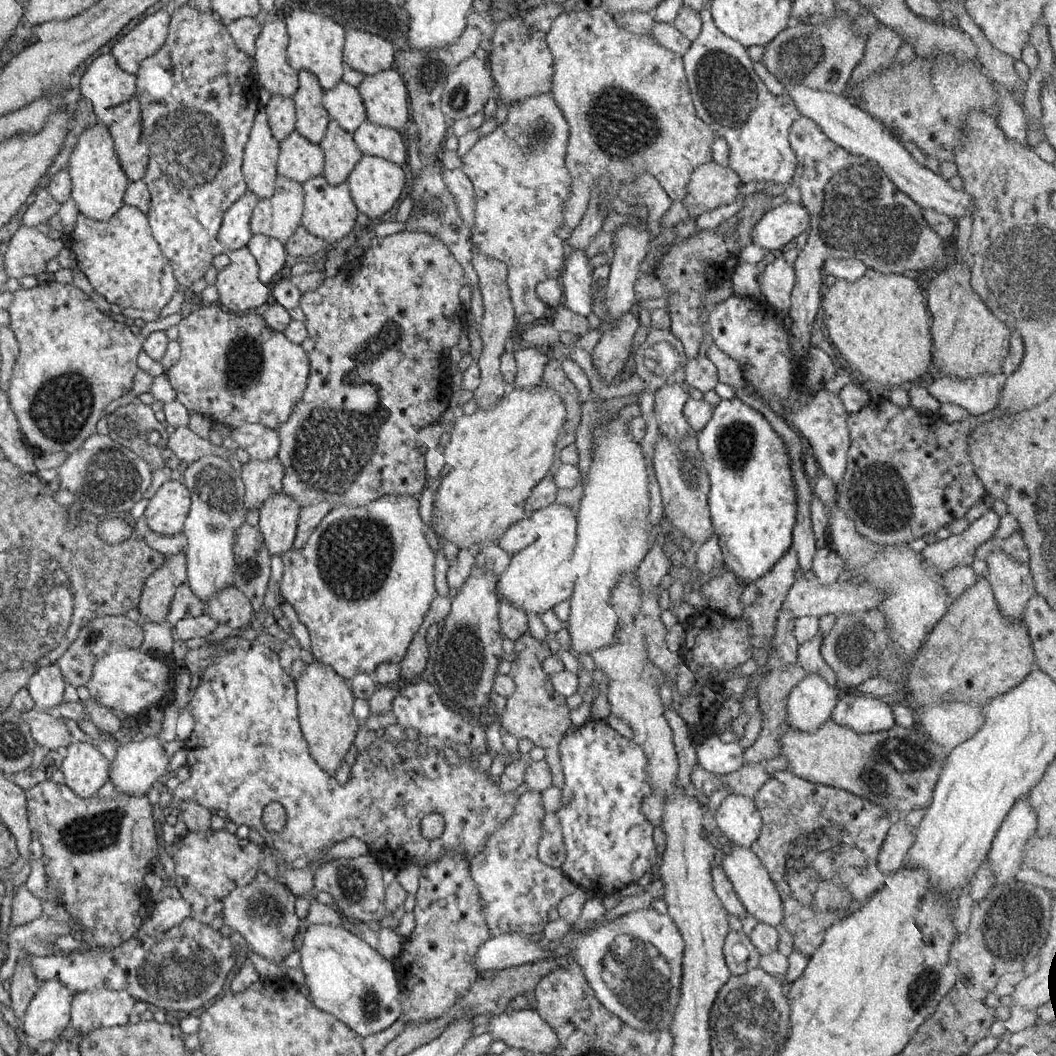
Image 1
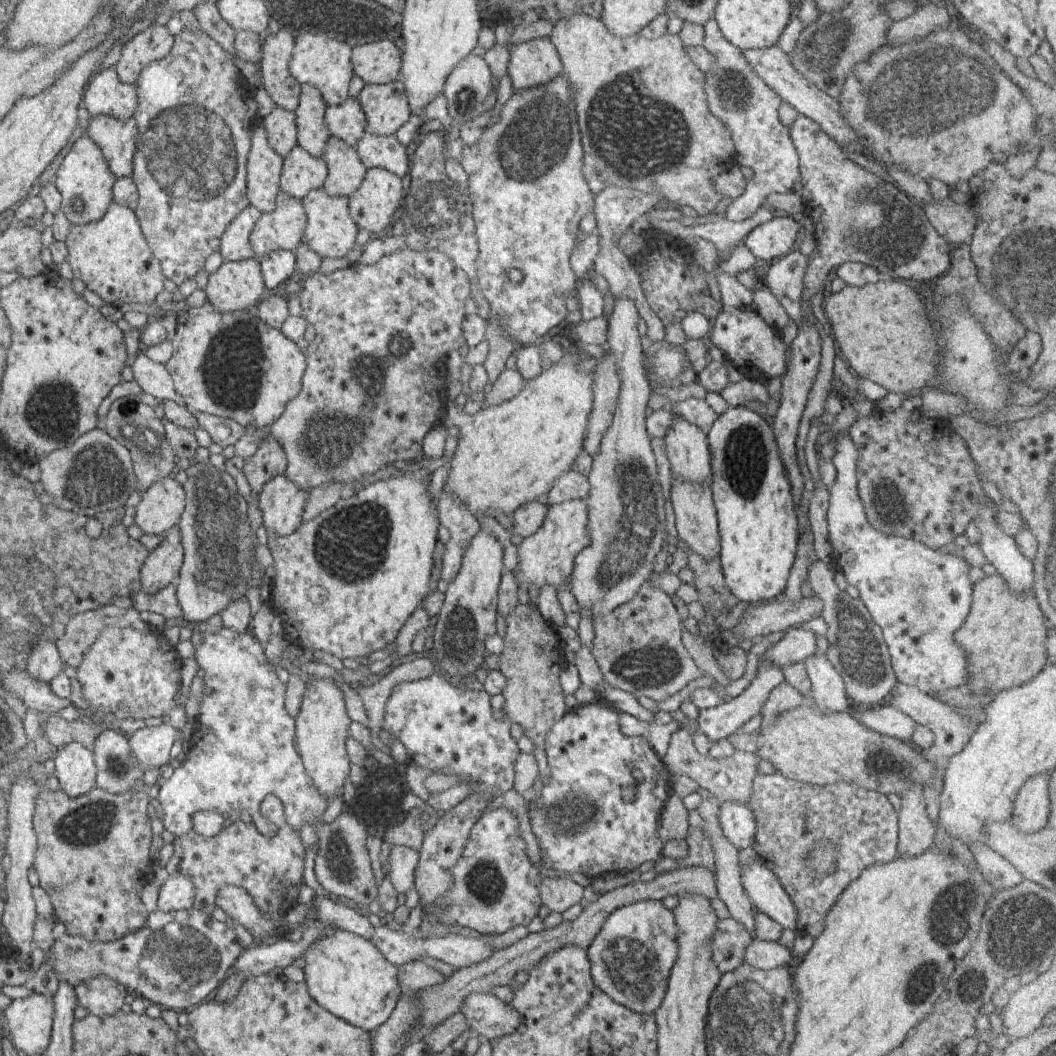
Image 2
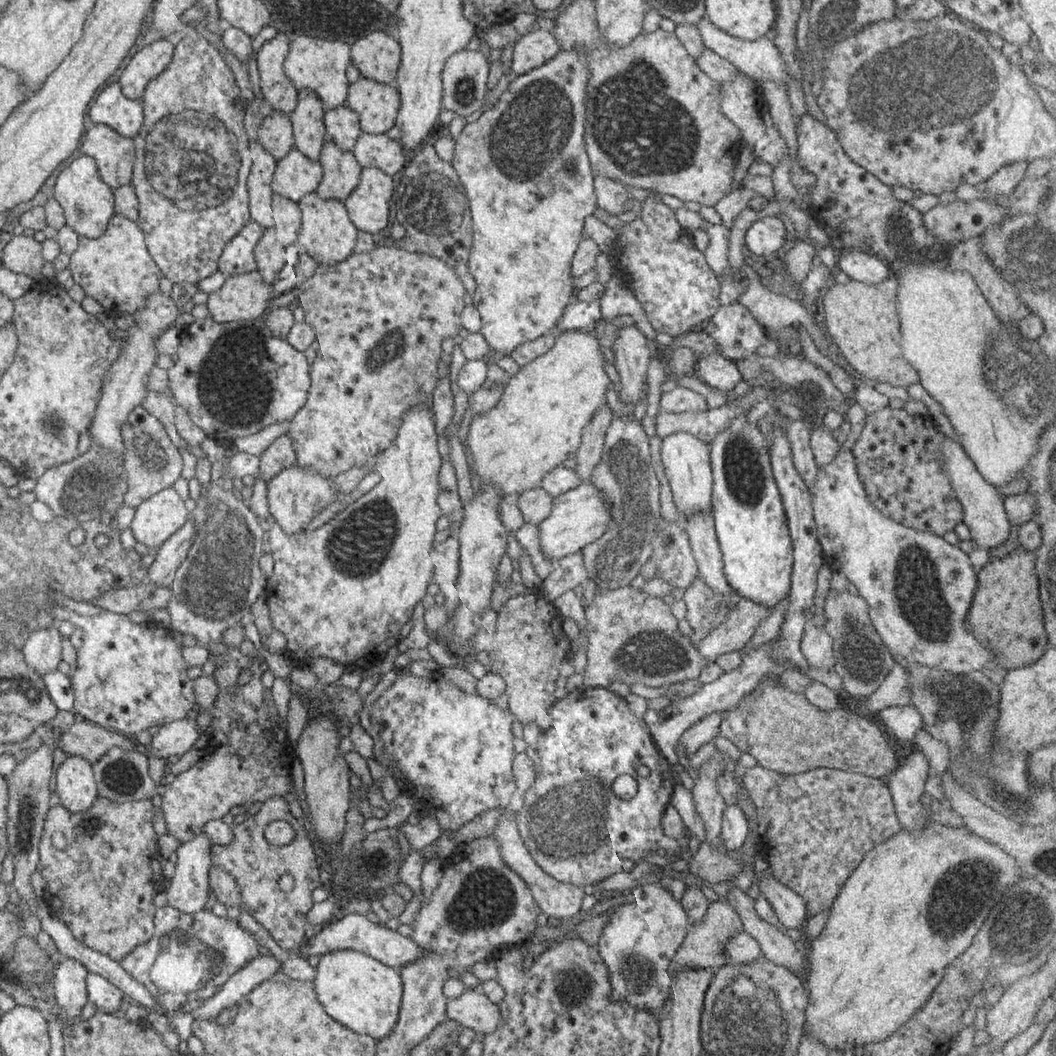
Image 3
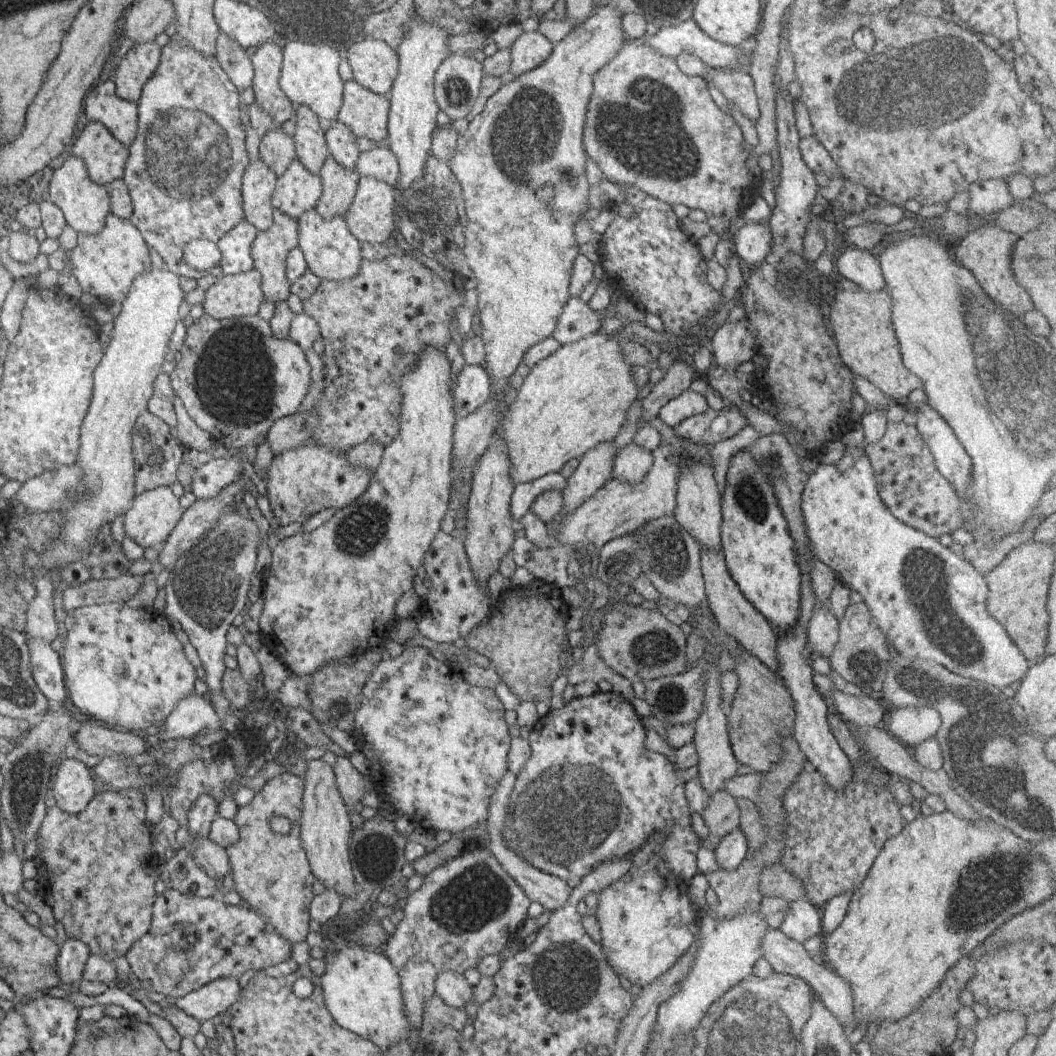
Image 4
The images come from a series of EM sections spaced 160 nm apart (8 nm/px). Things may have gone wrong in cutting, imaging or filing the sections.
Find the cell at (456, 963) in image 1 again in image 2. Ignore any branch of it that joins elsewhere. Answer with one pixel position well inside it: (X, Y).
(442, 846)

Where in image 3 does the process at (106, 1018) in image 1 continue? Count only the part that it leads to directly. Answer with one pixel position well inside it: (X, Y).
(106, 998)

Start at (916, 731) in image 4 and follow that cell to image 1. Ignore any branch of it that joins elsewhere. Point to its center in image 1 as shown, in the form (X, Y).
(862, 714)

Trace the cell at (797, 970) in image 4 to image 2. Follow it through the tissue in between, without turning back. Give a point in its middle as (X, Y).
(726, 861)

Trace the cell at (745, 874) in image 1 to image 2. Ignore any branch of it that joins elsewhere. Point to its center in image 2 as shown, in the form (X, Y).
(764, 891)

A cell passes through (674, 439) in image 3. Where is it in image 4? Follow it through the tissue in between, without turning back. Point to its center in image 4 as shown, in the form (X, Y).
(698, 510)

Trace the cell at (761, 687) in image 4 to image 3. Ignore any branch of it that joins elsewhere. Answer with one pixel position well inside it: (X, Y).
(785, 733)

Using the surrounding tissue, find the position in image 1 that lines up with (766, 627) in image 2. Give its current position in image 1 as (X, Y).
(760, 621)

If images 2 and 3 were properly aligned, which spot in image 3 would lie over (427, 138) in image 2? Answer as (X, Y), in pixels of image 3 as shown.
(424, 132)

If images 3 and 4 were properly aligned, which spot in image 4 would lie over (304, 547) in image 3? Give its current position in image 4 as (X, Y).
(301, 541)

